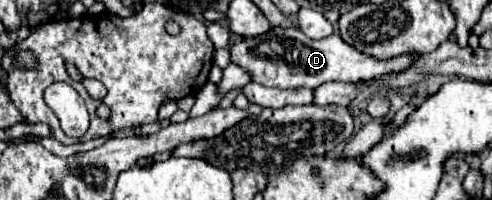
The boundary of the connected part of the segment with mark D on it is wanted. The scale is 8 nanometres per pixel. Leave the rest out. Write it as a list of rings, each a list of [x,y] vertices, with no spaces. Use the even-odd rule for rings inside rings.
[[[275,26],[269,34],[261,34],[257,38],[243,38],[239,42],[231,42],[227,46],[231,52],[231,62],[241,66],[253,82],[273,88],[317,88],[325,82],[365,82],[385,72],[405,70],[417,54],[405,54],[391,60],[375,60],[353,46],[345,44],[337,34],[329,38],[313,40],[307,38],[299,28],[281,28]]]

